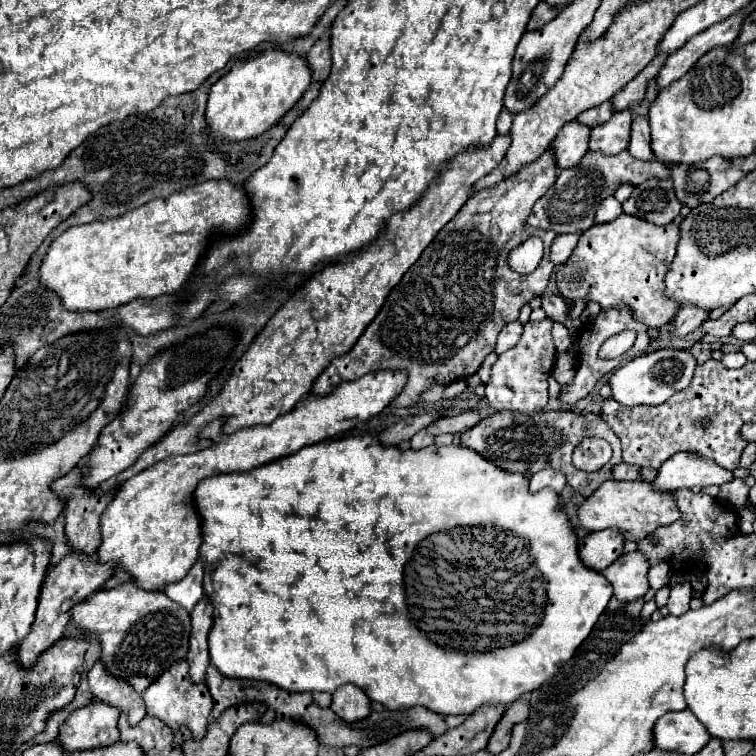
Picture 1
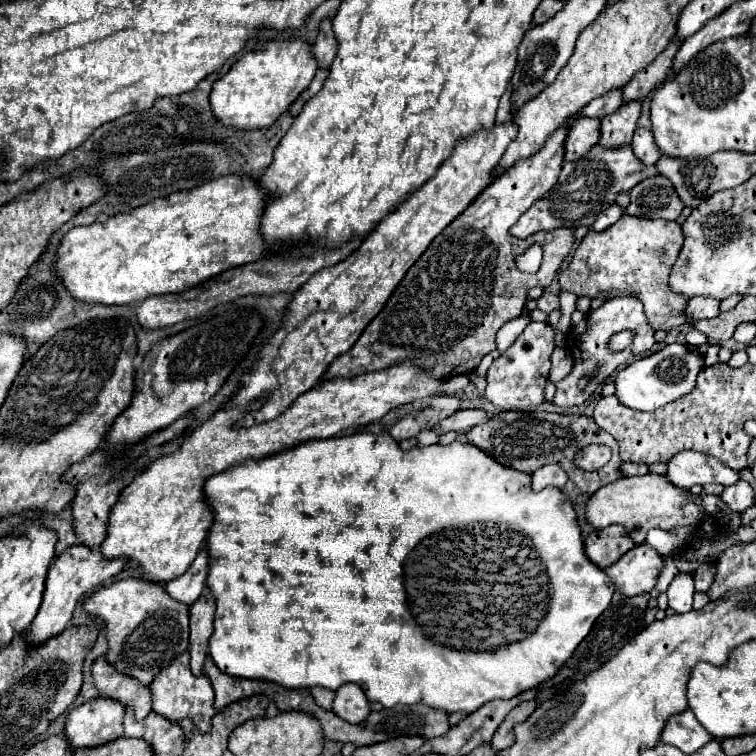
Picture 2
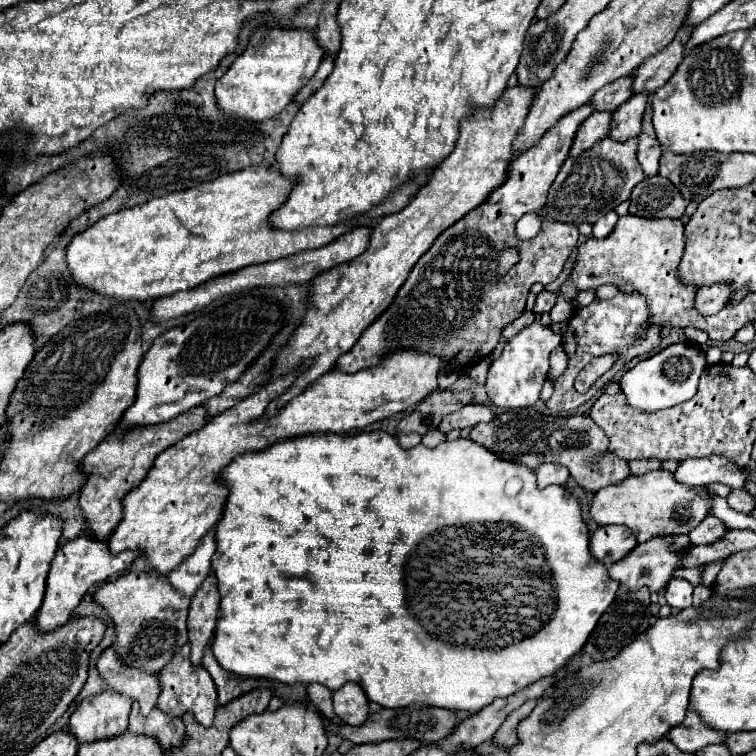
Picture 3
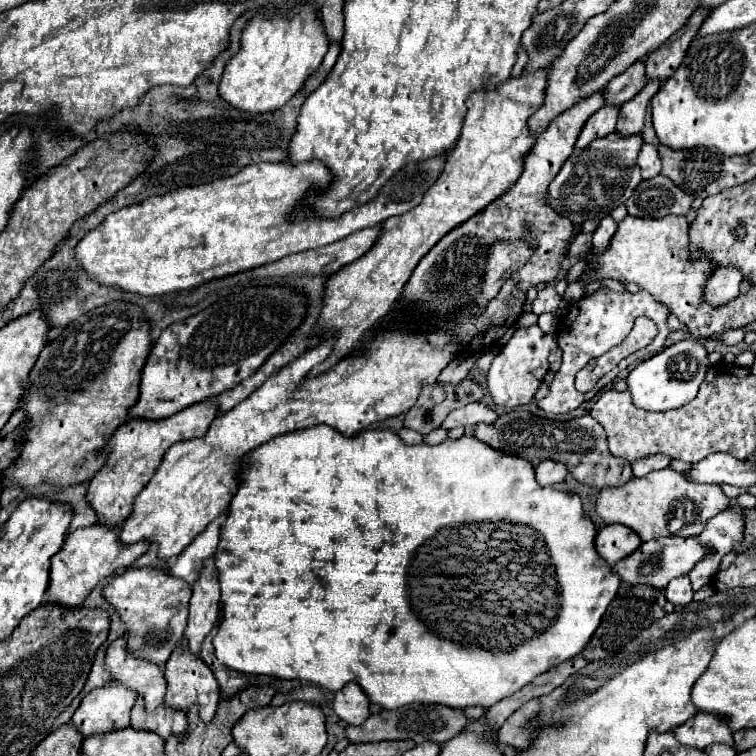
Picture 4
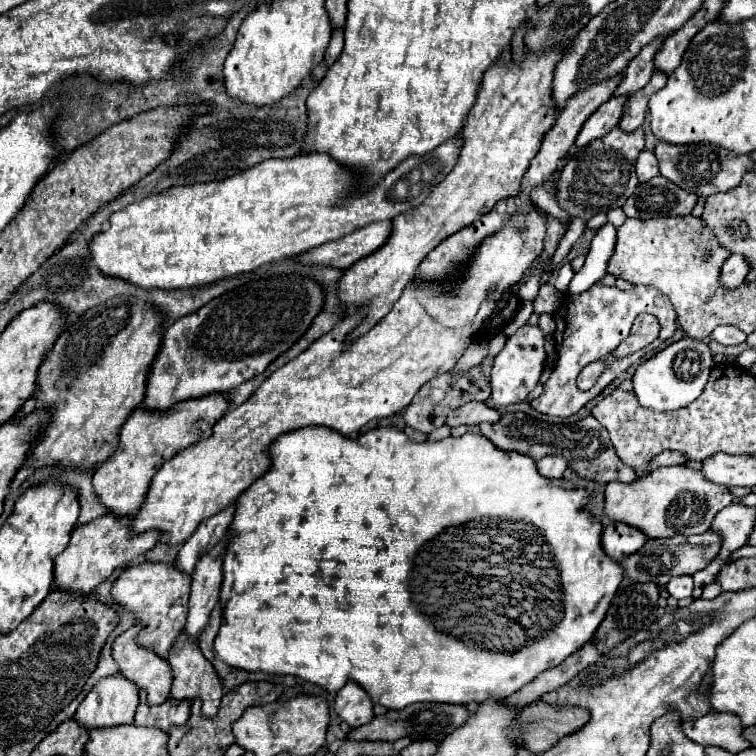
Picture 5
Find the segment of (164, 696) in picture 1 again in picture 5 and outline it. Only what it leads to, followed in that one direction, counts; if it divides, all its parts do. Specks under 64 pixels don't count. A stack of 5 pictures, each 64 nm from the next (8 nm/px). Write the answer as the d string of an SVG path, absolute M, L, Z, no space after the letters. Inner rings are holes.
M182 632L176 638L176 644L172 644L166 660L170 662L172 672L174 672L174 684L172 684L172 690L170 690L170 698L176 698L176 700L200 698L204 716L214 716L218 712L218 706L220 706L220 700L222 700L222 694L224 694L224 686L222 686L214 666L200 652L200 646L192 644L188 634Z

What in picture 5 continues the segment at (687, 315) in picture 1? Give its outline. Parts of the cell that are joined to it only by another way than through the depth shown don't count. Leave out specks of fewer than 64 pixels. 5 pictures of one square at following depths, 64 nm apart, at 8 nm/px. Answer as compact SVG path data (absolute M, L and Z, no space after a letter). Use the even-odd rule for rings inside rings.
M730 256L728 262L722 266L722 274L720 274L720 284L724 284L726 288L736 288L736 284L740 286L748 272L752 268L748 268L748 260L744 260L742 256Z

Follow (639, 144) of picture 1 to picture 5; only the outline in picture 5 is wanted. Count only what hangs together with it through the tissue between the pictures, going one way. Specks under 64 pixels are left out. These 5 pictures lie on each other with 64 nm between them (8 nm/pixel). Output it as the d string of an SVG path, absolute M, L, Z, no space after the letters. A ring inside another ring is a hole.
M642 150L640 156L638 156L638 160L636 160L636 176L638 176L638 182L648 182L656 174L658 174L658 162L656 162L654 154L648 152L648 150Z

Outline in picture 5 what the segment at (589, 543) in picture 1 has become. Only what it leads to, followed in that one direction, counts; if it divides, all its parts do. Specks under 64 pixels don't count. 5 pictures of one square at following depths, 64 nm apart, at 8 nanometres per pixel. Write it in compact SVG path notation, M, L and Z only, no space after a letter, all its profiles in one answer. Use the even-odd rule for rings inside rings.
M610 522L602 534L602 548L612 560L622 562L624 556L630 556L640 546L644 546L646 540L648 538L644 536L644 532L638 532L638 528L620 522Z

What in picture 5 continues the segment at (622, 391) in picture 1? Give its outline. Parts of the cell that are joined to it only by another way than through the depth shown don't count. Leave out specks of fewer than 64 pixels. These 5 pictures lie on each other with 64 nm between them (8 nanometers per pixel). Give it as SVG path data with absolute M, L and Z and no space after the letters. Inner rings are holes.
M682 338L680 342L674 342L674 344L666 346L664 350L660 350L650 360L646 360L646 362L642 362L638 366L638 370L636 370L634 378L632 378L634 394L638 396L638 402L644 408L650 408L650 410L668 412L668 410L684 408L702 394L702 390L704 390L704 386L708 382L712 366L714 366L714 360L712 360L712 352L710 352L706 342L692 340L692 338ZM686 350L696 350L700 354L700 372L696 376L690 374L688 366L684 366Z

